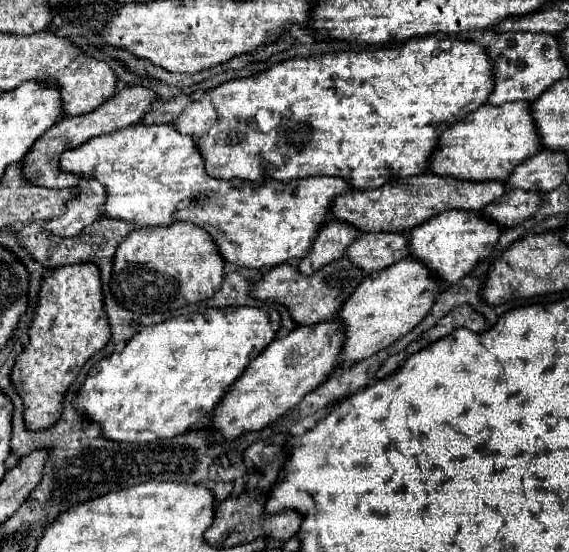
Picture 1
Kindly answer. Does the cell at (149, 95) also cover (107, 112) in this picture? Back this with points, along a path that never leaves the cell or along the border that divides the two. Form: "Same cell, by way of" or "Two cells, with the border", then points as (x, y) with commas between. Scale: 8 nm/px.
Same cell, by way of (123, 103)

